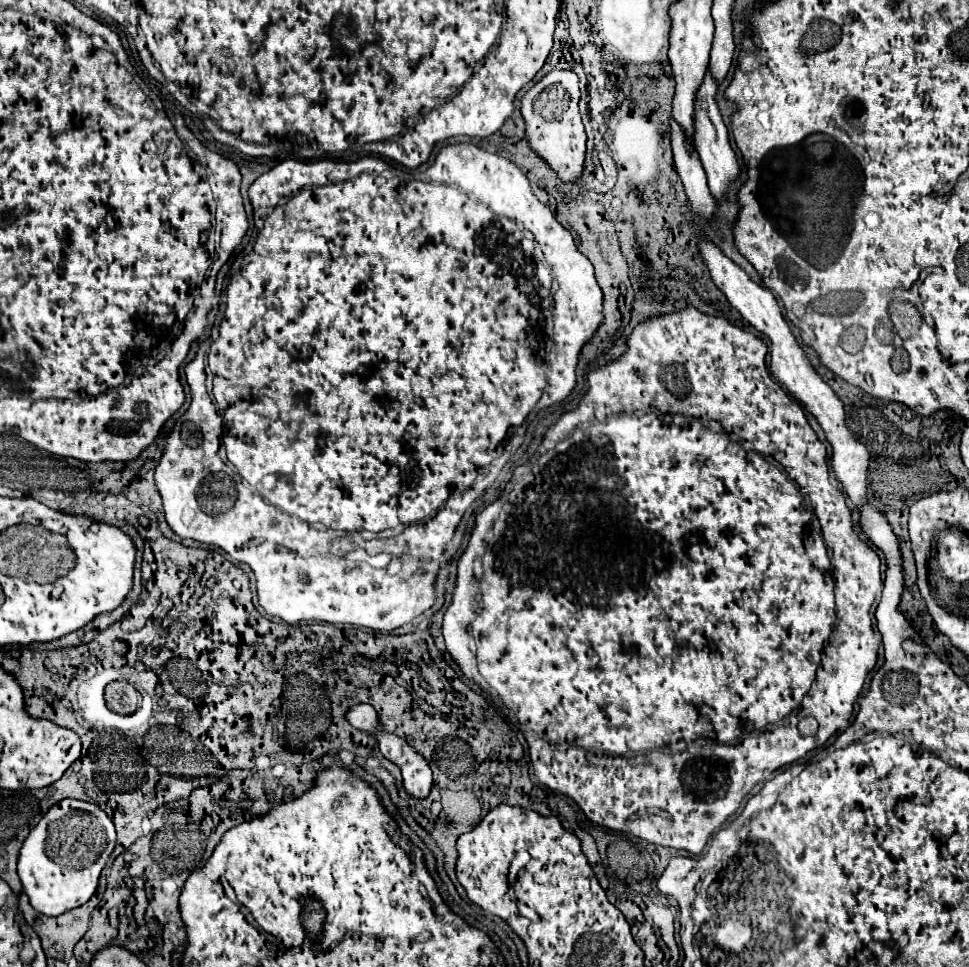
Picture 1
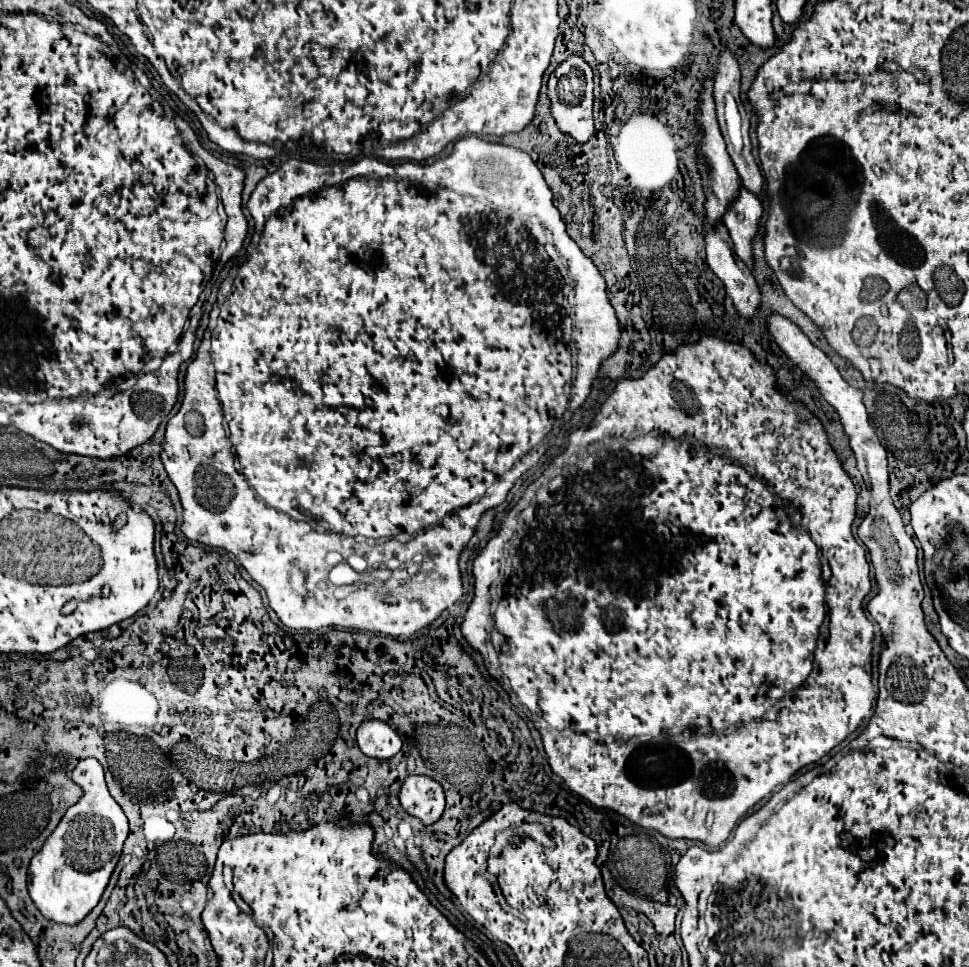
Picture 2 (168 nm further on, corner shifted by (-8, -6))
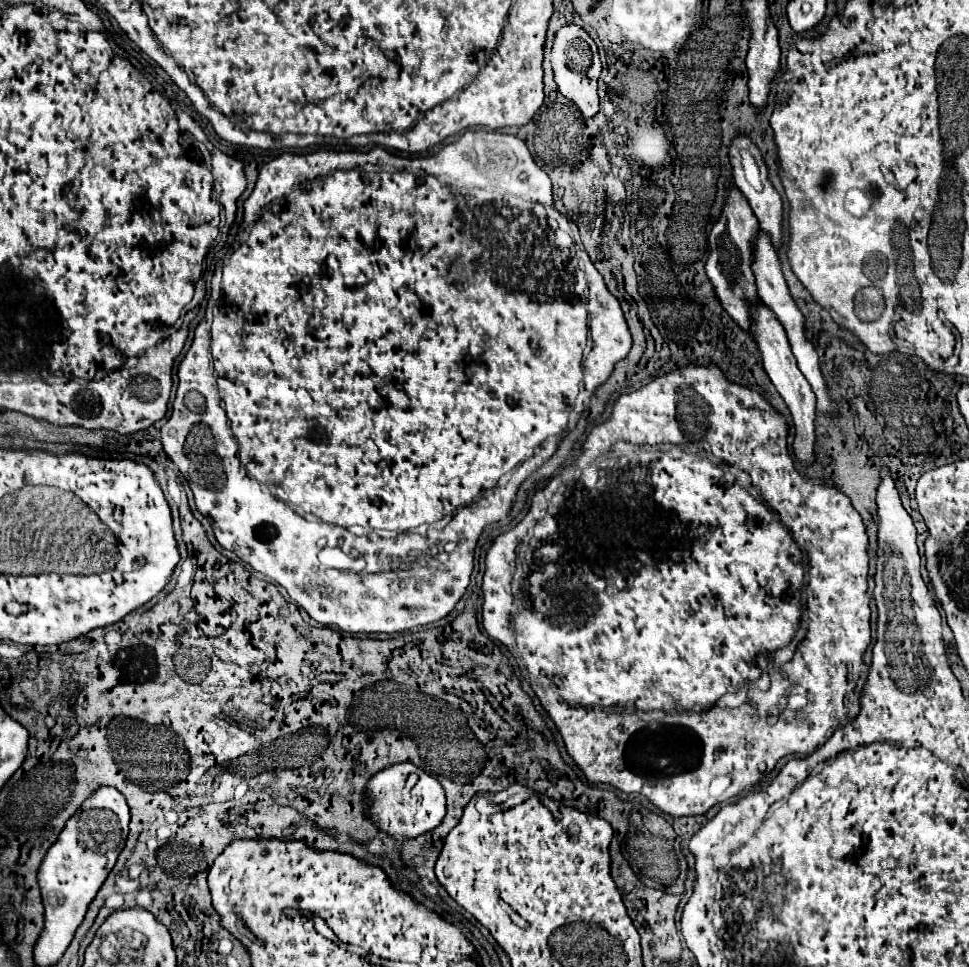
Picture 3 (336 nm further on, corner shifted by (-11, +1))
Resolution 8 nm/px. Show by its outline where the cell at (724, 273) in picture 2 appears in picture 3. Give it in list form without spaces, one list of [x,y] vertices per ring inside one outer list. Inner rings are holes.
[[[759,300],[759,304],[755,304],[755,316],[751,316],[751,332],[755,336],[755,342],[761,350],[763,356],[763,368],[769,374],[771,382],[775,384],[777,392],[783,396],[783,400],[787,402],[793,422],[795,422],[795,442],[793,442],[793,450],[795,456],[805,462],[811,464],[813,462],[813,442],[815,442],[815,434],[813,434],[813,420],[815,420],[815,394],[807,382],[807,378],[799,372],[797,368],[797,360],[791,352],[791,344],[787,340],[787,334],[781,328],[783,324],[779,324],[777,316]]]

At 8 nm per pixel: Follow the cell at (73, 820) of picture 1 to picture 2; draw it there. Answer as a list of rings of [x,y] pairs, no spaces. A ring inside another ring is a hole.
[[[92,757],[78,761],[72,781],[82,787],[84,795],[66,811],[56,831],[32,857],[28,871],[28,893],[36,909],[62,925],[80,923],[98,905],[128,837],[128,819],[108,793],[102,765]]]

